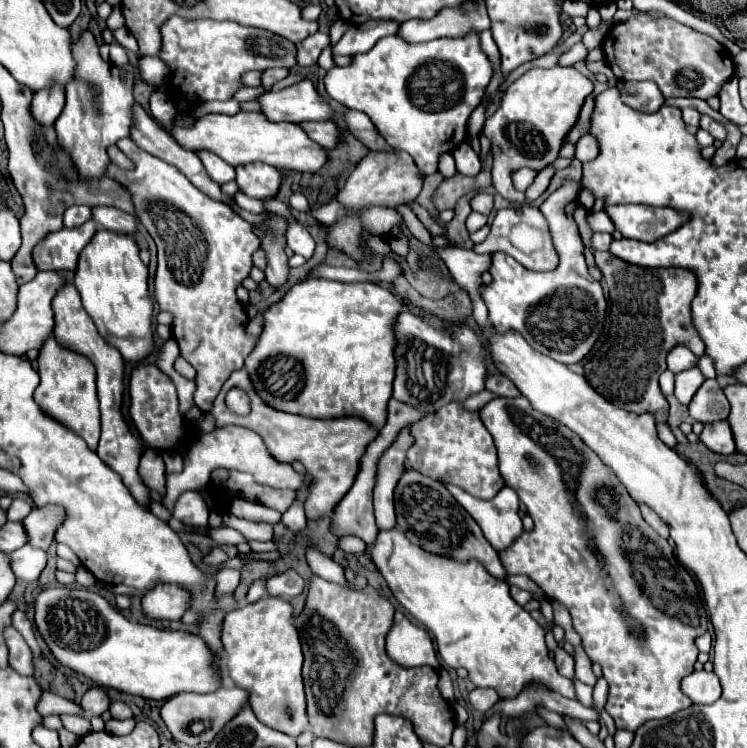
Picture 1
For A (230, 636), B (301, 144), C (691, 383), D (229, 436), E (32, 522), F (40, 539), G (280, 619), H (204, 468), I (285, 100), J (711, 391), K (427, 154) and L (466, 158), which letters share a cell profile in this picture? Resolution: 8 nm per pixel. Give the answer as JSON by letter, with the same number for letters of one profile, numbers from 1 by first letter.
{"A":1,"B":2,"C":3,"D":4,"E":5,"F":5,"G":1,"H":4,"I":6,"J":7,"K":8,"L":9}

